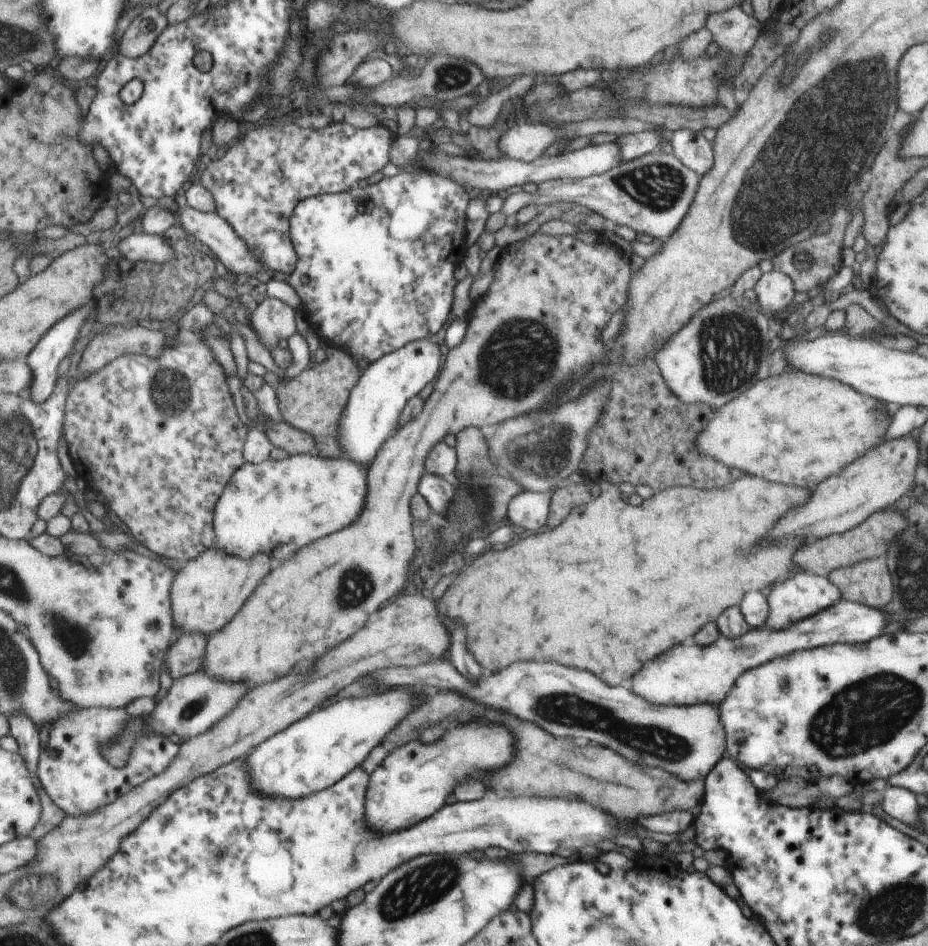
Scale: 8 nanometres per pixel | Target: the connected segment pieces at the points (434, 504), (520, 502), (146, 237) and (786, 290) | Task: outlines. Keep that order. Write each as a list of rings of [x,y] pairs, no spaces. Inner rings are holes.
[[[427,473],[420,476],[417,493],[425,499],[435,514],[441,516],[443,508],[455,500],[457,488],[440,476]]]
[[[517,492],[506,506],[507,523],[531,532],[539,530],[547,520],[551,493]]]
[[[144,231],[132,234],[120,241],[117,248],[125,259],[137,266],[144,261],[163,263],[174,258],[173,248],[167,244],[163,234],[157,236]]]
[[[771,270],[763,273],[753,287],[756,304],[769,314],[788,308],[793,300],[791,279],[782,272]]]

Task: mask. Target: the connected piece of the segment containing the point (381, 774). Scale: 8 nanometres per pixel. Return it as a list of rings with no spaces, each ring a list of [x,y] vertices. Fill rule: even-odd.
[[[483,718],[469,722],[452,722],[445,729],[441,740],[433,746],[411,742],[397,752],[389,752],[387,758],[368,776],[369,792],[365,796],[369,796],[369,800],[365,800],[365,824],[369,824],[373,832],[381,834],[405,830],[437,812],[443,806],[445,796],[461,778],[479,776],[509,762],[509,732],[491,724],[493,720],[487,720],[487,724],[481,726],[481,720]]]

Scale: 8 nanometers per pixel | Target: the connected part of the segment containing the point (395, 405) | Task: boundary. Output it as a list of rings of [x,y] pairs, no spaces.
[[[431,338],[405,344],[368,364],[363,370],[355,390],[352,391],[348,407],[341,416],[341,428],[337,432],[344,458],[368,468],[379,454],[381,444],[387,442],[387,438],[394,433],[407,398],[415,396],[427,382],[435,378],[439,370],[439,348],[437,344],[431,344],[427,340]]]

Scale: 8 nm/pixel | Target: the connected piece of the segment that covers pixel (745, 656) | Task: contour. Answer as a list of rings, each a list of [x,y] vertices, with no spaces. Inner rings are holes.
[[[845,601],[833,603],[825,611],[800,620],[783,630],[765,630],[751,627],[743,636],[729,640],[723,636],[705,648],[699,644],[683,646],[677,644],[669,654],[651,660],[633,676],[631,690],[637,696],[643,696],[651,704],[695,704],[695,702],[719,702],[726,698],[736,686],[738,679],[752,668],[772,660],[784,659],[793,652],[813,650],[820,646],[837,643],[862,643],[875,639],[885,632],[885,612],[869,608],[864,604]]]

